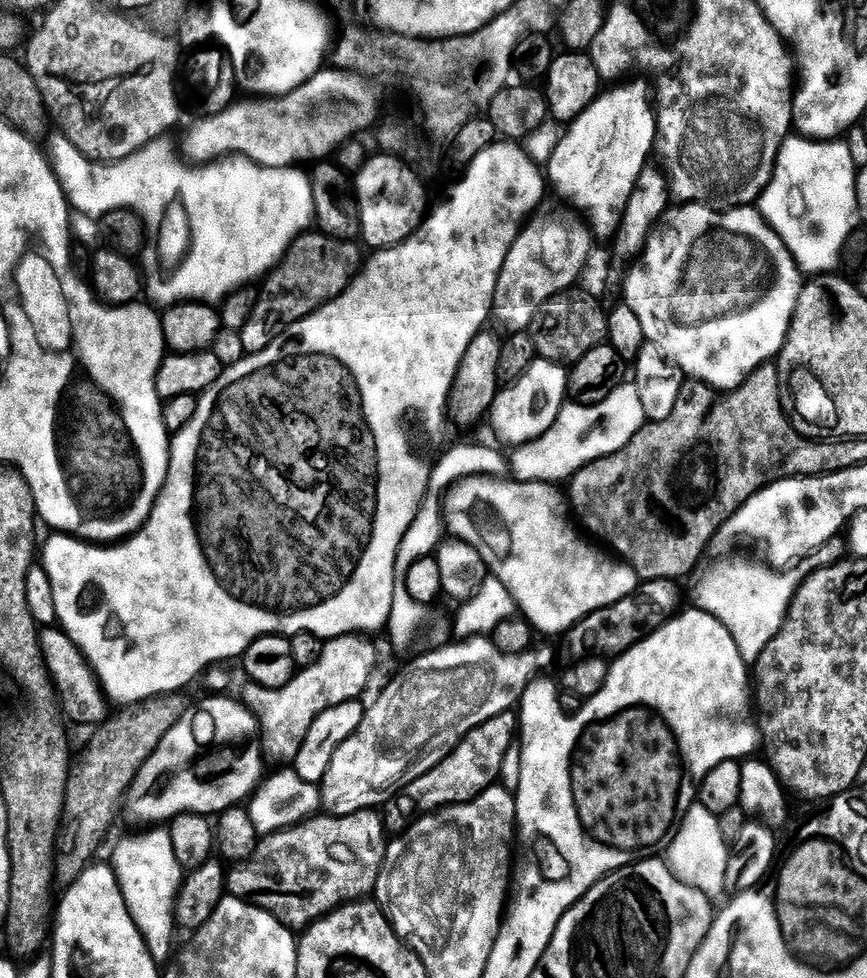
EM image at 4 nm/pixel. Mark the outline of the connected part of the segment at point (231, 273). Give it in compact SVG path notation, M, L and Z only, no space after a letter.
M56 130L53 133L48 148L46 144L46 155L75 211L77 208L84 216L101 218L110 211L128 209L136 212L143 221L146 243L142 251L142 271L146 296L153 305L171 306L181 302L215 305L233 289L267 277L283 260L293 241L313 227L312 183L309 175L299 167L264 168L243 158L225 158L192 167L172 159L160 142L150 144L124 160L100 163L86 159L63 132Z

